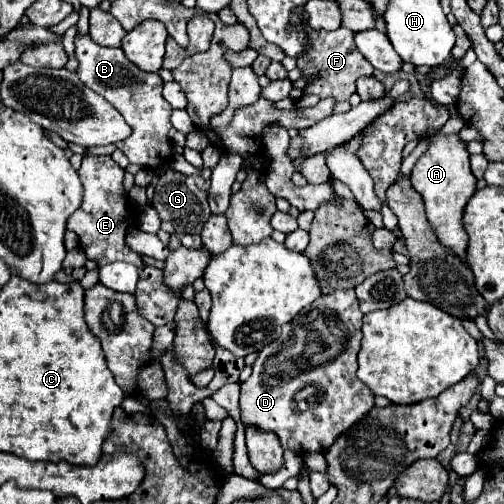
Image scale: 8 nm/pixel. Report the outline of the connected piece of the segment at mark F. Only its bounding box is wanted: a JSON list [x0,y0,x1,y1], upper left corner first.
[298,27,374,101]

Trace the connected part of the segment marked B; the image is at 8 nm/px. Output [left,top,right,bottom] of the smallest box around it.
[76,35,174,169]

